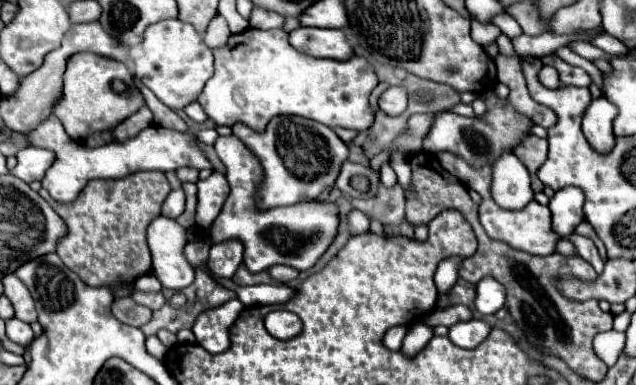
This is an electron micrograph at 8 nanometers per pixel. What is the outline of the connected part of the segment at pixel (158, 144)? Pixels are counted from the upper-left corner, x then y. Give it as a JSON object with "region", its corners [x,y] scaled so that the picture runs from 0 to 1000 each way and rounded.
{"region":[[[86,301],[64,317],[64,327],[58,327],[42,353],[46,353],[52,379],[74,384],[74,390],[83,390],[90,400],[86,426],[71,447],[64,478],[93,525],[118,519],[121,504],[127,499],[127,488],[146,462],[193,462],[200,452],[219,447],[219,442],[266,447],[266,442],[278,442],[285,431],[300,431],[310,442],[319,442],[319,436],[332,442],[335,436],[325,400],[313,384],[303,348],[266,338],[266,332],[256,332],[247,322],[222,338],[212,358],[203,358],[190,374],[171,369],[171,374],[156,379],[156,384],[137,384],[137,379],[127,379],[127,369],[112,364],[105,353],[105,343],[99,338],[93,306],[86,306]]]}

